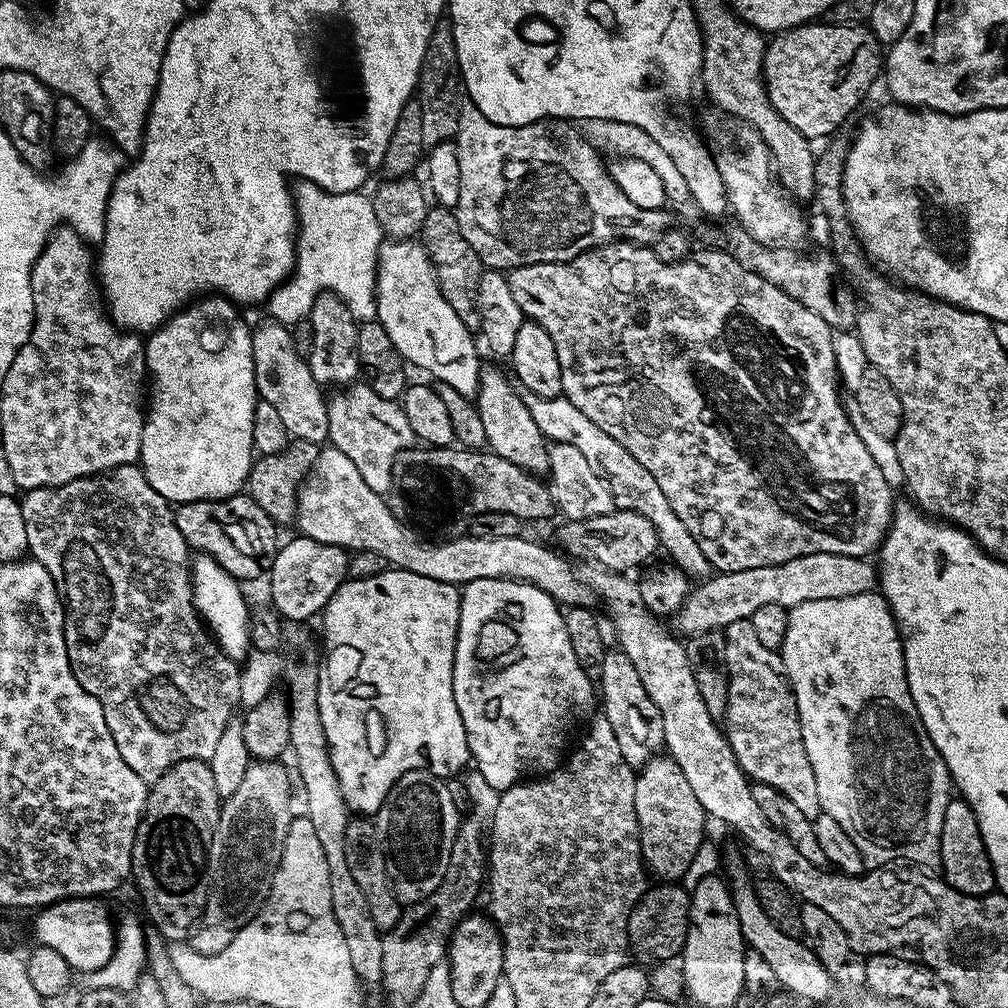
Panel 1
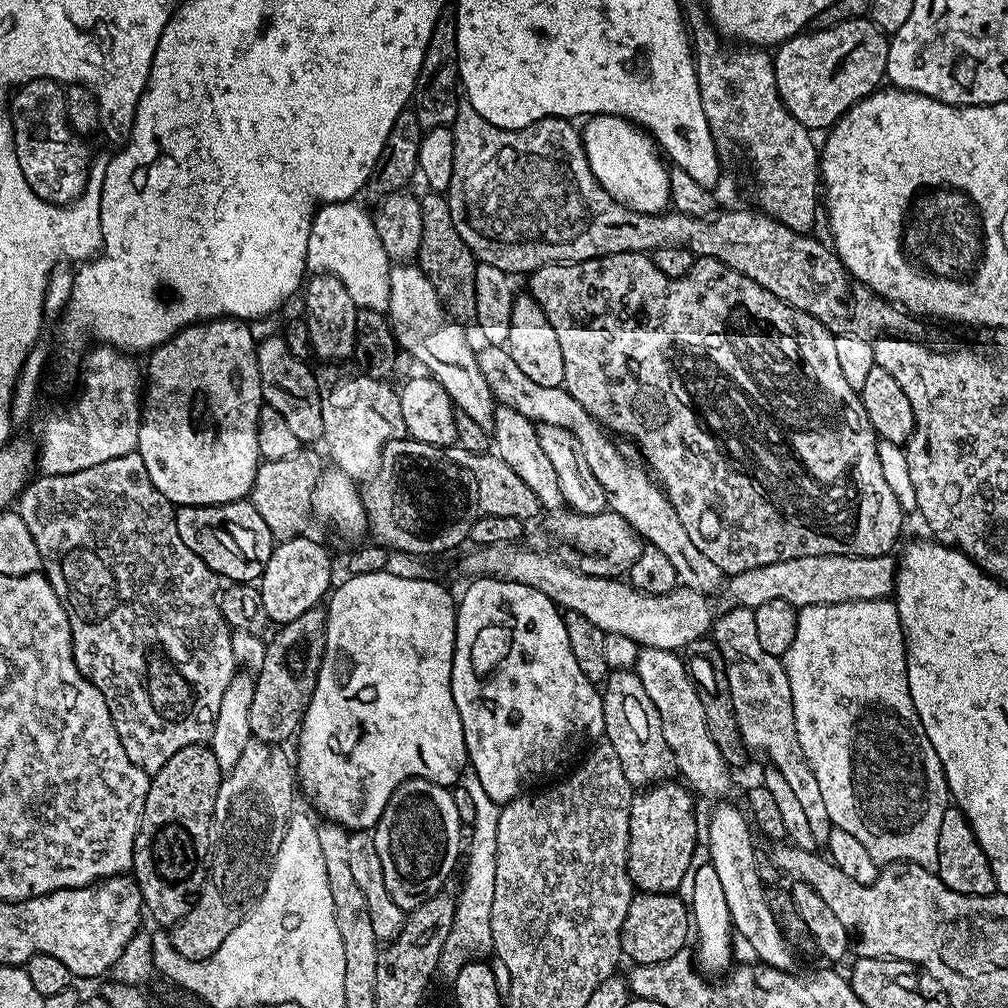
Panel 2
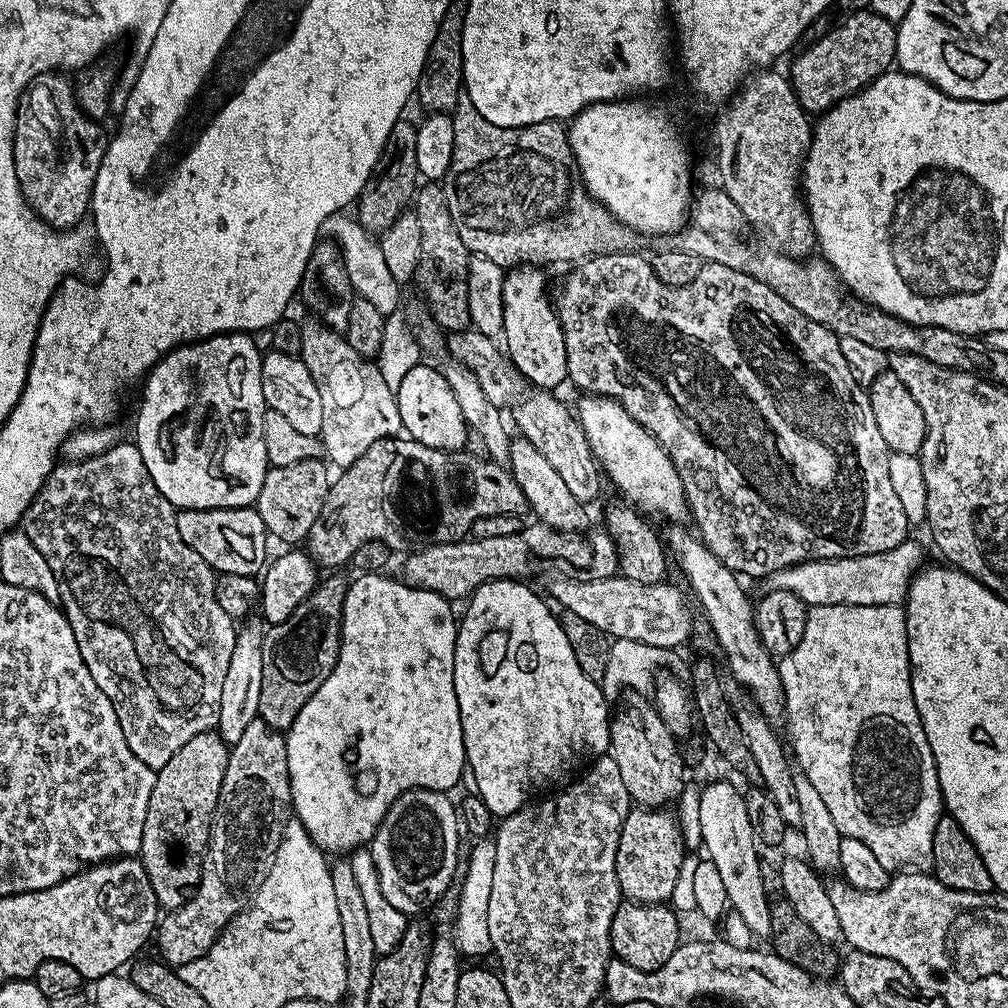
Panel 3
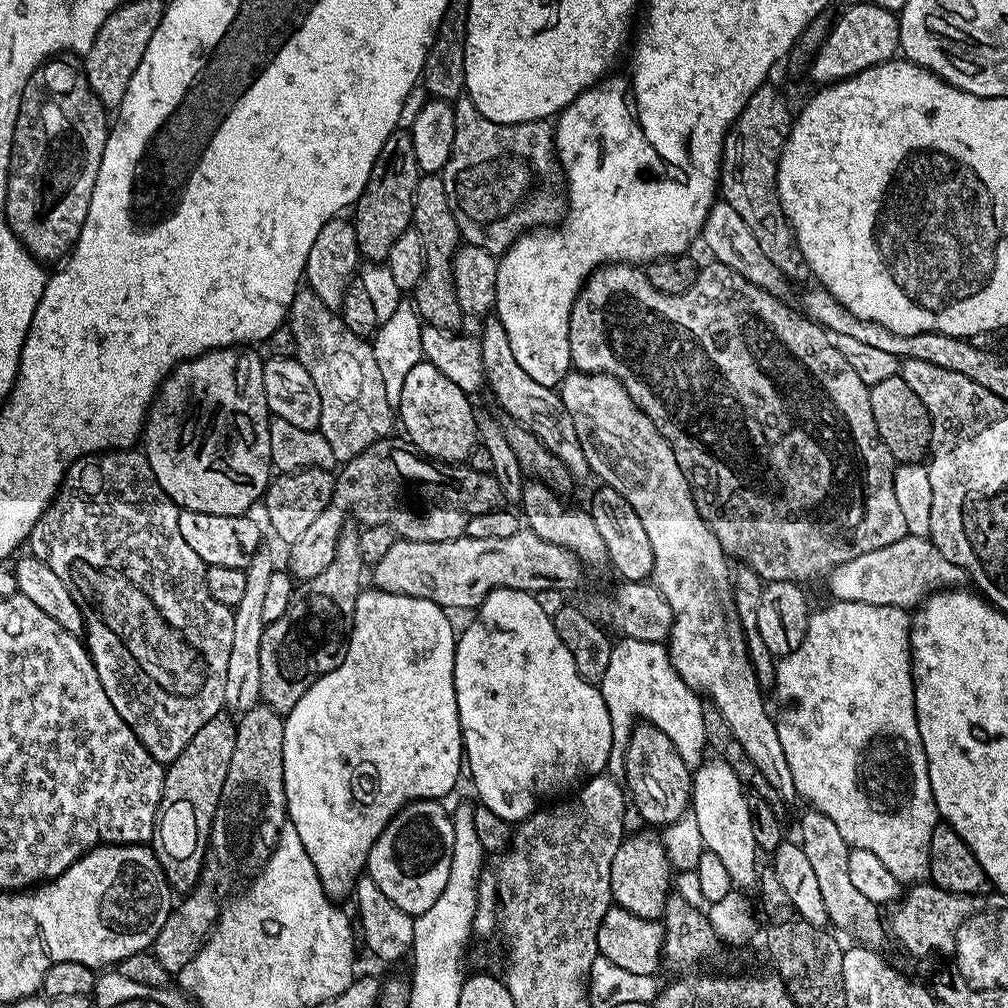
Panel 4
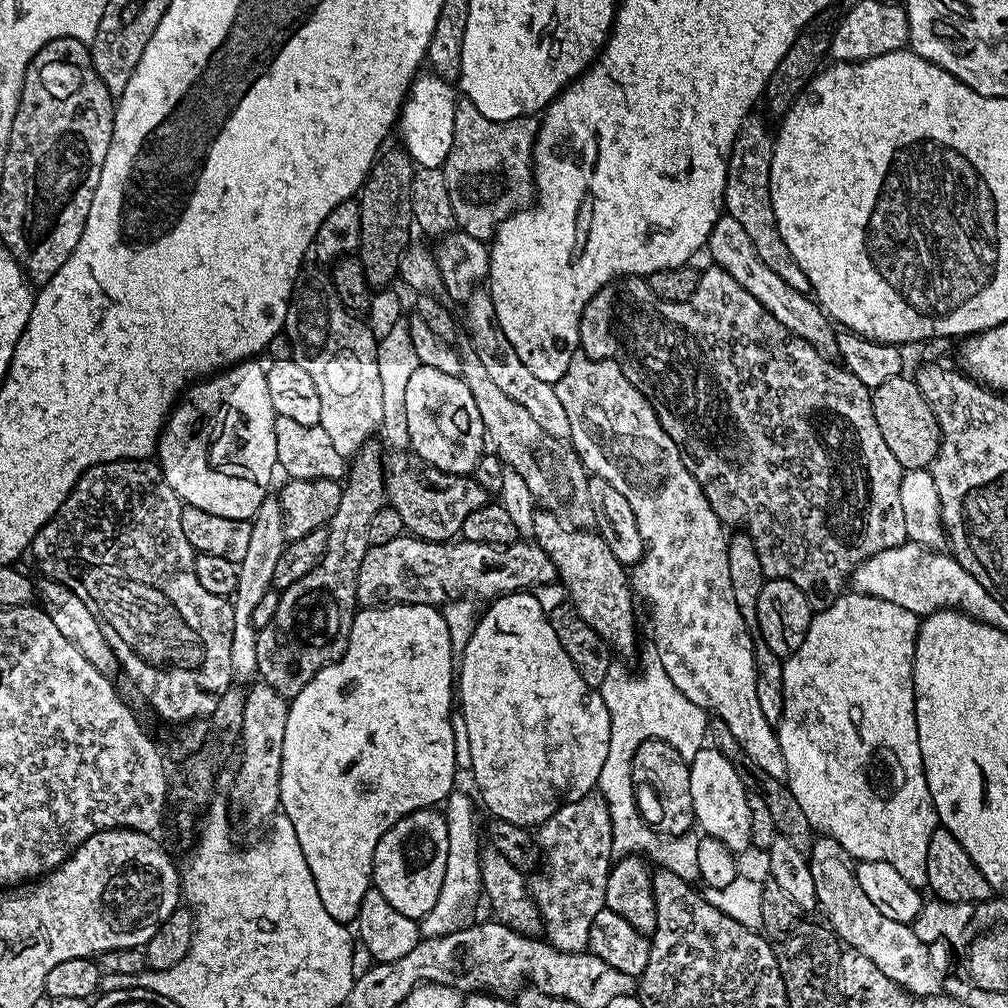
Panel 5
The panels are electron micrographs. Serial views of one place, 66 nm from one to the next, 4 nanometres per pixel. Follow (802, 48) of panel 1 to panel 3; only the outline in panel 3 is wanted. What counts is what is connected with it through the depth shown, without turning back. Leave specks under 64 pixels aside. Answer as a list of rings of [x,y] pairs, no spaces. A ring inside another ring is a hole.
[[[870,10],[854,12],[843,19],[820,40],[809,43],[790,71],[798,102],[809,114],[823,114],[833,104],[853,96],[889,71],[896,59],[897,25]]]

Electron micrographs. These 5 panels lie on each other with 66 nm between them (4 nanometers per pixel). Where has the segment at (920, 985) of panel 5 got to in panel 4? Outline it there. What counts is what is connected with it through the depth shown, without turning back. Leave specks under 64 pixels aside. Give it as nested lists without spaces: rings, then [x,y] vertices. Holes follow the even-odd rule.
[[[815,810],[808,813],[800,820],[800,840],[798,847],[806,854],[810,866],[814,869],[814,875],[818,881],[818,890],[826,901],[828,919],[834,925],[837,924],[842,931],[853,934],[857,943],[865,947],[881,947],[885,936],[886,924],[880,921],[881,909],[876,906],[864,907],[868,904],[866,894],[860,893],[850,878],[850,846],[846,838],[842,838],[838,826],[826,818],[826,814]],[[860,904],[865,908],[860,908]],[[867,910],[869,912],[867,912]]]

